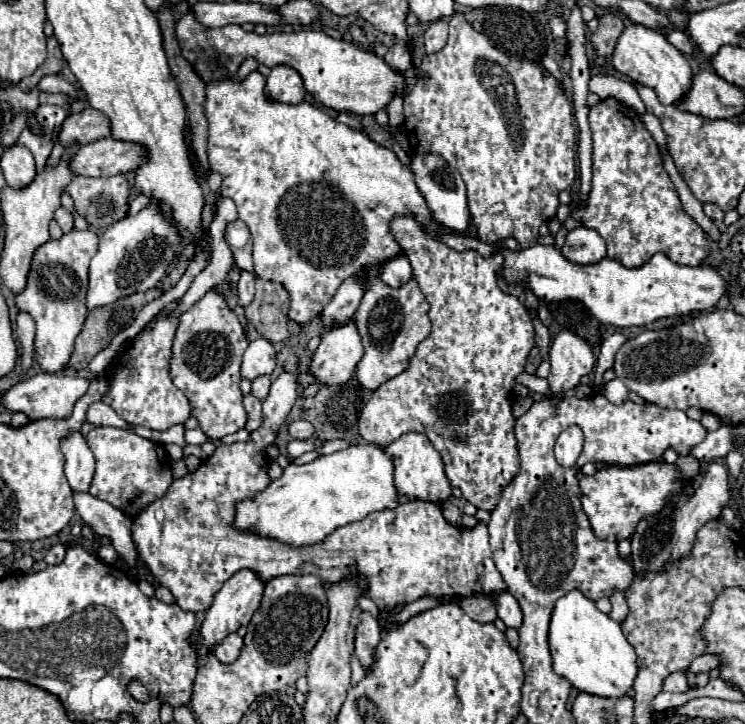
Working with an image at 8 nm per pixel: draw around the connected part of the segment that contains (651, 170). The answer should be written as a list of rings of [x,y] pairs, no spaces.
[[[603,99],[603,101],[599,101],[595,107],[589,109],[589,125],[591,125],[591,133],[593,133],[593,181],[591,181],[591,191],[589,191],[589,195],[587,195],[585,205],[583,205],[583,207],[573,207],[571,217],[577,219],[577,221],[581,221],[583,227],[595,229],[595,231],[605,239],[605,243],[607,243],[607,257],[619,261],[619,263],[625,265],[625,267],[641,267],[641,265],[645,265],[645,263],[649,261],[649,257],[653,257],[655,253],[665,253],[671,261],[675,261],[675,263],[679,263],[679,265],[691,265],[691,267],[693,267],[693,265],[699,265],[699,263],[707,257],[707,253],[709,253],[707,233],[683,211],[681,201],[679,201],[679,195],[677,195],[677,191],[675,191],[675,187],[673,187],[673,183],[671,183],[671,179],[669,179],[669,175],[667,175],[667,171],[665,171],[665,167],[663,167],[663,157],[661,157],[661,153],[659,153],[659,149],[657,149],[657,143],[653,141],[653,137],[649,135],[649,131],[647,131],[645,125],[641,123],[639,115],[637,115],[633,109],[629,109],[627,105],[623,105],[621,101],[617,101],[617,99]]]

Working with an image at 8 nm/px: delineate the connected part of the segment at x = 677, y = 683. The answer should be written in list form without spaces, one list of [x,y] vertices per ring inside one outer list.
[[[673,673],[669,675],[669,679],[665,679],[663,683],[663,689],[669,691],[669,693],[687,693],[689,691],[689,683],[687,683],[687,677],[685,673]]]

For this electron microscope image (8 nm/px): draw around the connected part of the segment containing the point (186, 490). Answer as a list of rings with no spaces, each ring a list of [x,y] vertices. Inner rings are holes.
[[[281,373],[277,381],[271,383],[269,395],[263,403],[263,423],[257,431],[251,433],[249,441],[219,445],[209,459],[201,461],[195,473],[187,473],[185,477],[175,479],[161,499],[153,501],[141,515],[137,515],[137,519],[133,519],[131,531],[141,561],[153,573],[153,577],[173,593],[175,603],[181,609],[193,613],[207,611],[213,597],[223,587],[223,583],[241,569],[255,571],[263,583],[269,583],[273,577],[279,575],[311,573],[321,577],[327,585],[335,585],[345,579],[351,579],[353,575],[359,575],[367,581],[363,595],[373,599],[379,609],[411,603],[423,595],[471,597],[475,593],[495,595],[507,591],[507,585],[491,559],[487,525],[477,523],[473,529],[455,527],[443,519],[441,507],[429,501],[403,503],[401,507],[397,507],[397,511],[379,511],[377,515],[369,515],[365,523],[351,523],[349,527],[339,527],[325,543],[319,543],[315,547],[291,547],[277,539],[237,529],[235,505],[243,499],[255,499],[255,495],[265,491],[267,485],[271,483],[267,465],[267,447],[275,445],[279,427],[283,425],[295,399],[297,399],[297,377],[291,373]]]

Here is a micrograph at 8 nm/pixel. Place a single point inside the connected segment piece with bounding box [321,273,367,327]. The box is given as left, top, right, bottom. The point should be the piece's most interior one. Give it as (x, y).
(343, 306)

